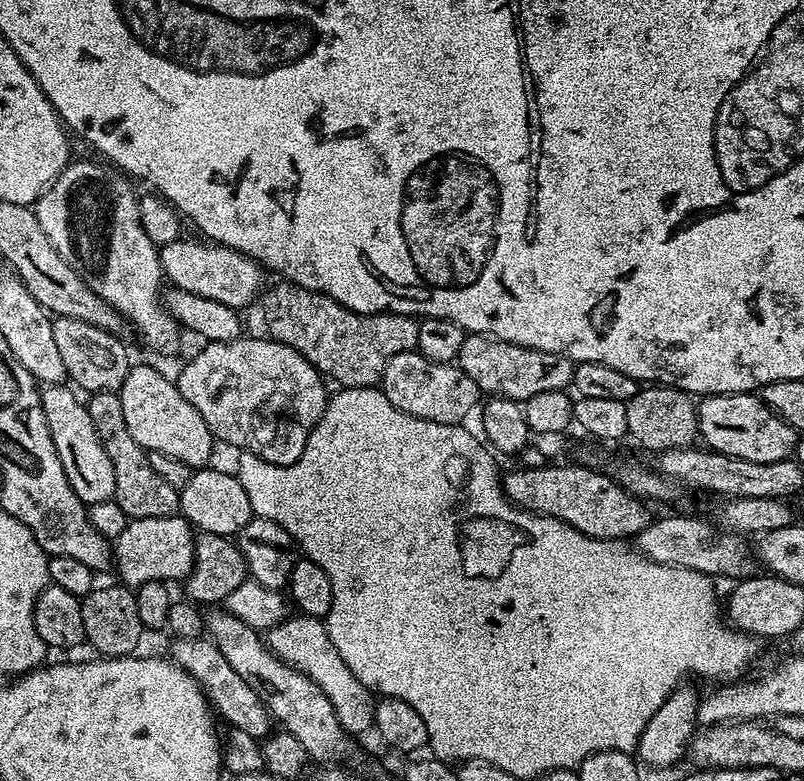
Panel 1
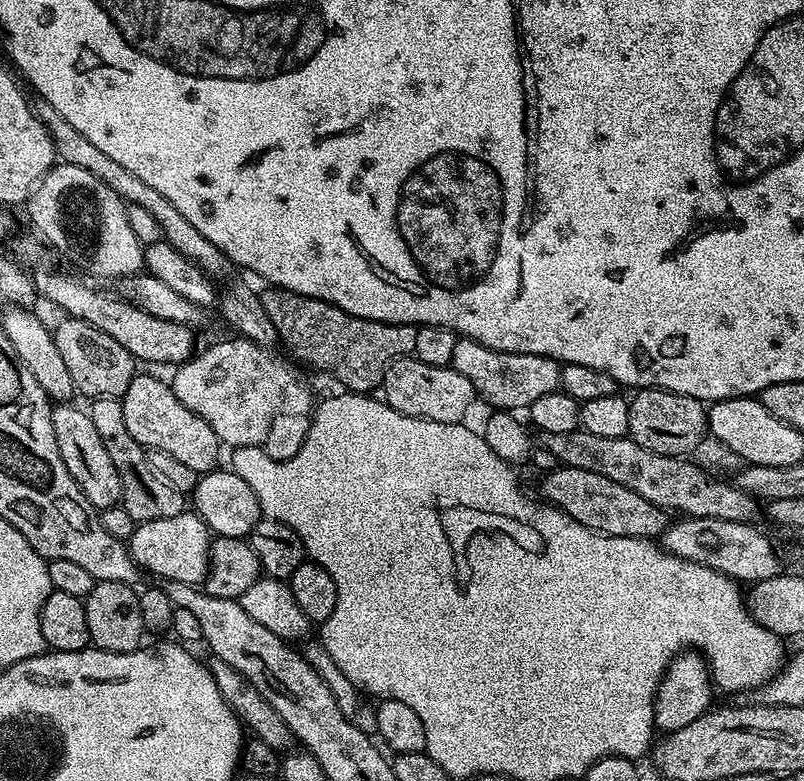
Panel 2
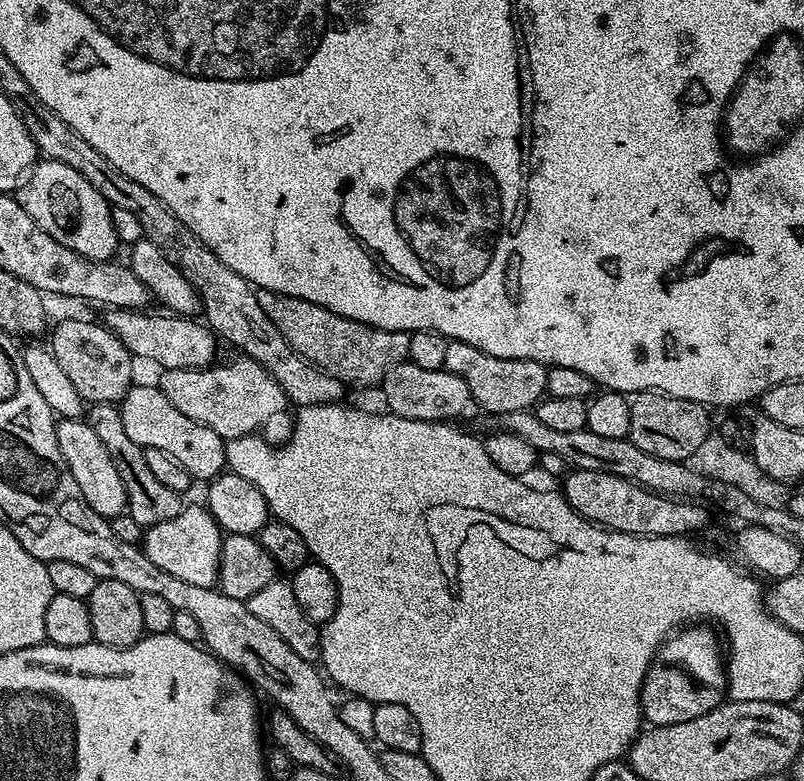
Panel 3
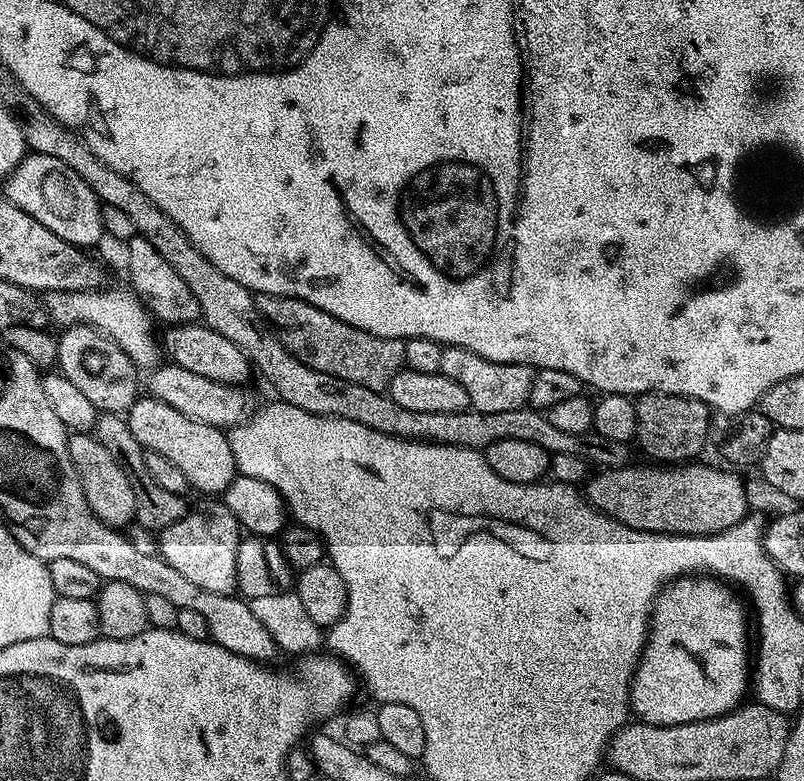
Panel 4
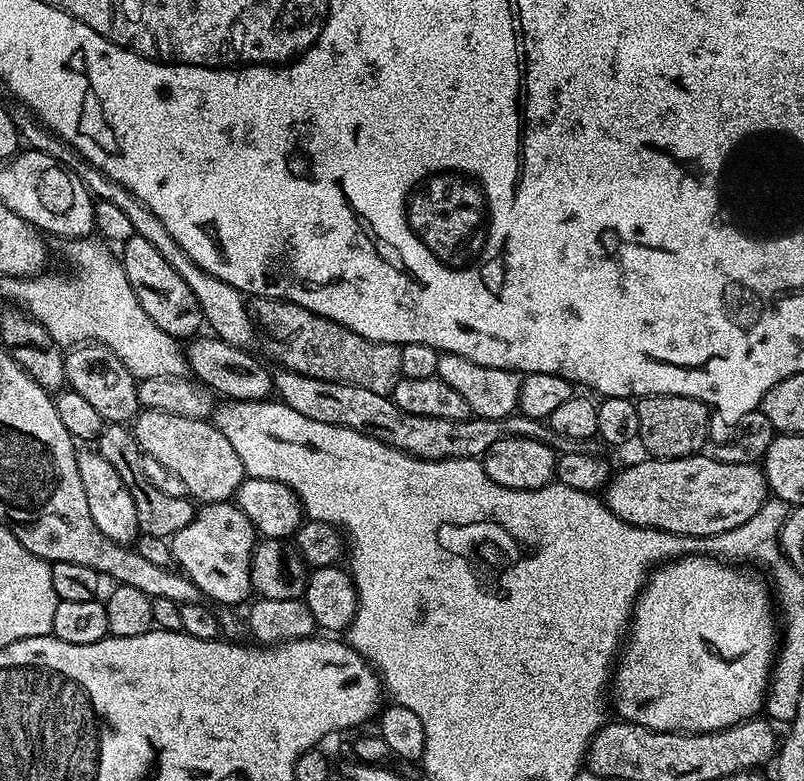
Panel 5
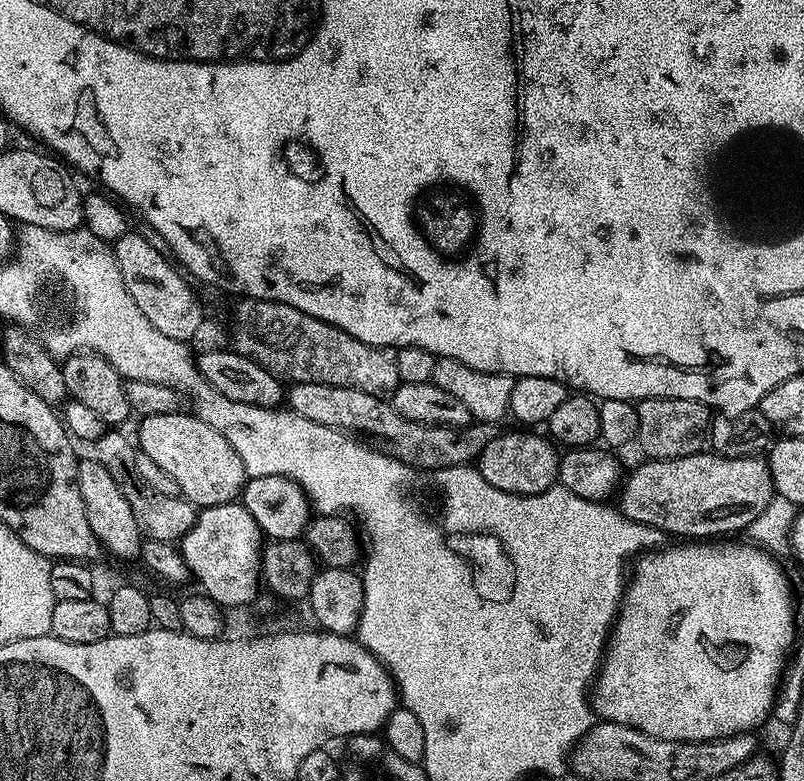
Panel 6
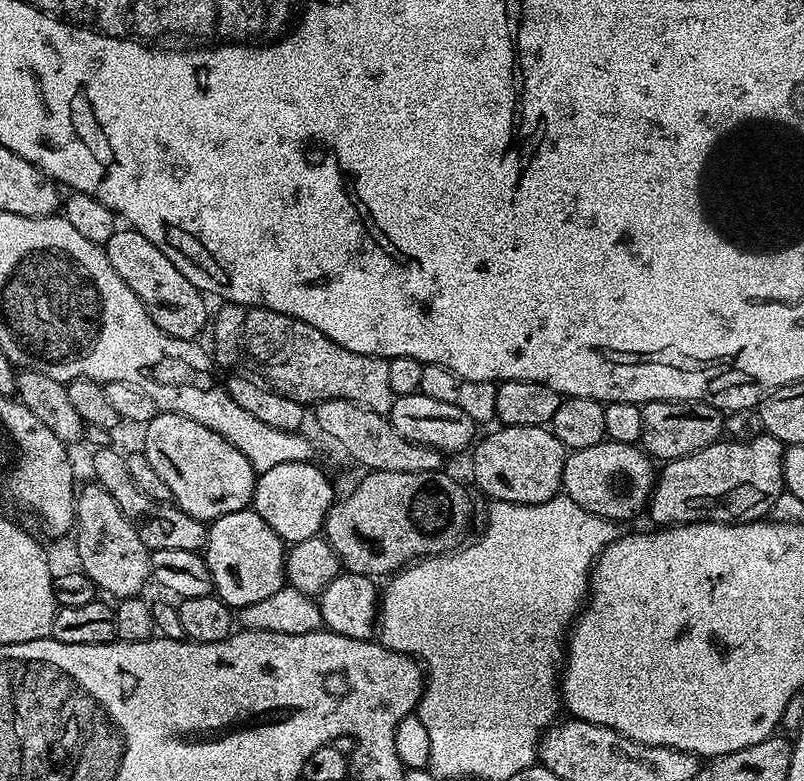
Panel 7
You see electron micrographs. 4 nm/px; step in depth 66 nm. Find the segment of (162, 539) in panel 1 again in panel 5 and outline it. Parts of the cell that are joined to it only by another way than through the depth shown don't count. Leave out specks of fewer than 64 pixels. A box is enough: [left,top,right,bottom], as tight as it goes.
[170,502,258,606]

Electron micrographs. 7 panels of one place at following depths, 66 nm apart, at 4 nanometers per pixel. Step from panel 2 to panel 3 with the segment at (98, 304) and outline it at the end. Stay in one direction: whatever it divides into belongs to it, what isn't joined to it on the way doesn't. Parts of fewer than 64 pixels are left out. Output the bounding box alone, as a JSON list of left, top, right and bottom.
[102,308,218,369]

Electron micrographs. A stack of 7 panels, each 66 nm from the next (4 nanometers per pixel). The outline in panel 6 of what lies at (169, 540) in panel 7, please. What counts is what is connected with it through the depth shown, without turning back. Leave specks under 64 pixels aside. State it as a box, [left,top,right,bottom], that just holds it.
[90,430,198,545]

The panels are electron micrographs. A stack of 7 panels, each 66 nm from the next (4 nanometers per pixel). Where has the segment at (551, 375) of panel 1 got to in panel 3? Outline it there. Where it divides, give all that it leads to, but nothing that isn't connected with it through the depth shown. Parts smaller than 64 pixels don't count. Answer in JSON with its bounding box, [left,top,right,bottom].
[444,340,548,414]

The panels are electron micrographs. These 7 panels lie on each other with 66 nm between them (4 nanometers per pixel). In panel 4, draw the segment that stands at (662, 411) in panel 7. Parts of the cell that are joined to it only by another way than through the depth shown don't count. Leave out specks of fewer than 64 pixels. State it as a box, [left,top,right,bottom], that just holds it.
[635,392,713,462]

